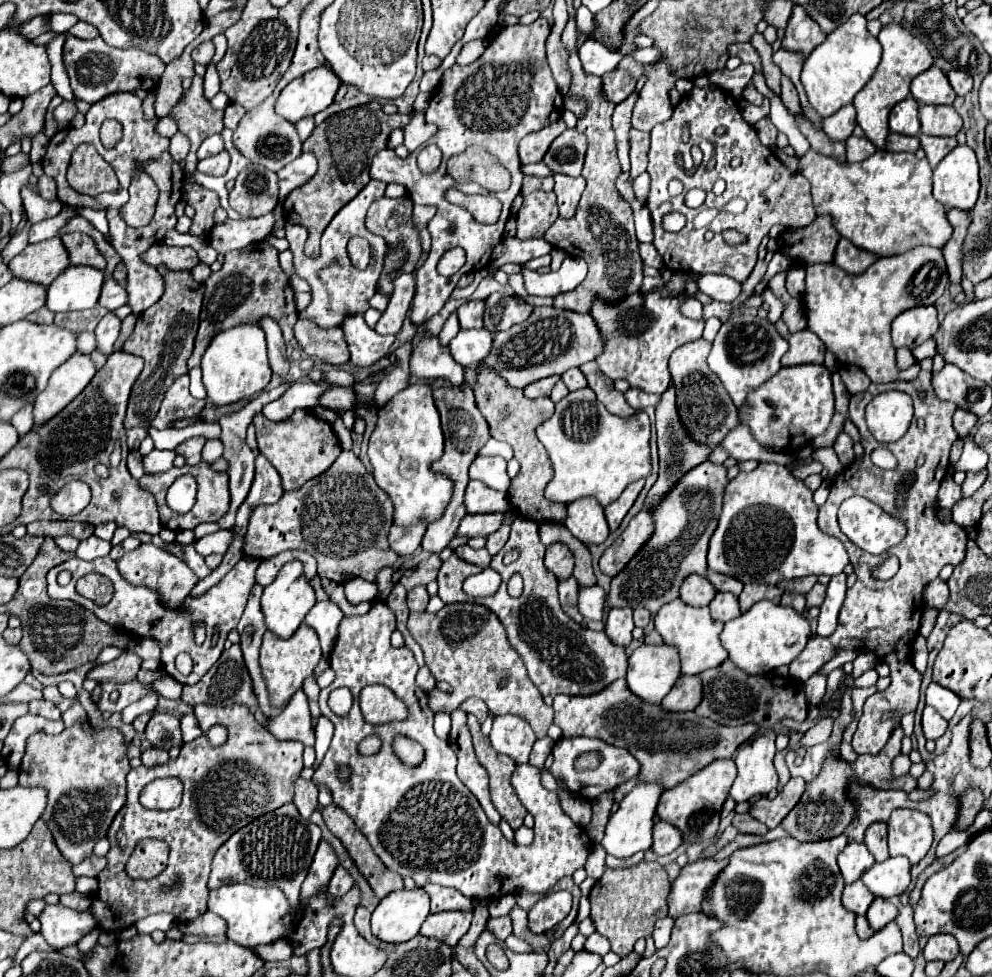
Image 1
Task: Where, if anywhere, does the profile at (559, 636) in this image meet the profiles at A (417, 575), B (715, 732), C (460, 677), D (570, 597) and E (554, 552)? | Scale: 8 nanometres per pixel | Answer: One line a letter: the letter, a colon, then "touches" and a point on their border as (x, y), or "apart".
A: touches (438, 570)
B: touches (589, 694)
C: touches (507, 639)
D: touches (562, 607)
E: touches (546, 567)

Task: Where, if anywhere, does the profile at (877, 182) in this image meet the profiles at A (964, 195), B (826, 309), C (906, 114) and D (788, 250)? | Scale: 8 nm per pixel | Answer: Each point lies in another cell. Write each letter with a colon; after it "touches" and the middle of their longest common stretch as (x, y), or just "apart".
A: touches (932, 193)
B: touches (911, 250)
C: apart
D: touches (831, 221)

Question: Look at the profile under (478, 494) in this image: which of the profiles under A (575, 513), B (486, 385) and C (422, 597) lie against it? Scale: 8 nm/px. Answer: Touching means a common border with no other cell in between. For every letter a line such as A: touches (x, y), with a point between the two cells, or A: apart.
A: apart
B: touches (508, 501)
C: apart

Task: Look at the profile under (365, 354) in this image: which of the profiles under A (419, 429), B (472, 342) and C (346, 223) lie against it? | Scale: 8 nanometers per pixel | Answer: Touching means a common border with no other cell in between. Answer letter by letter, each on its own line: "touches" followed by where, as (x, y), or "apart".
A: apart
B: apart
C: touches (351, 316)

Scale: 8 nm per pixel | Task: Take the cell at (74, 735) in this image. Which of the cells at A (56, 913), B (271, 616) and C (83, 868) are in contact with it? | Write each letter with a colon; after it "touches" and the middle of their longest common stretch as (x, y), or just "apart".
A: apart
B: apart
C: touches (82, 861)

